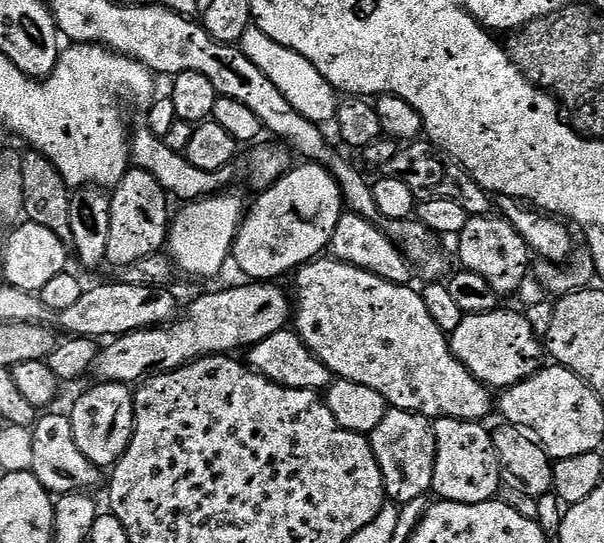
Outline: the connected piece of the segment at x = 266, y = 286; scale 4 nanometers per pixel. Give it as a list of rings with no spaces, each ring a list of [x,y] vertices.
[[[253,280],[249,286],[233,286],[230,290],[217,290],[214,294],[201,294],[189,306],[189,311],[182,313],[176,320],[155,326],[151,330],[136,330],[130,334],[114,337],[109,346],[100,351],[95,367],[96,377],[102,382],[124,382],[137,384],[150,377],[154,372],[174,370],[186,366],[196,358],[206,358],[209,354],[224,354],[244,351],[246,348],[259,344],[259,340],[267,340],[267,336],[275,336],[275,332],[286,329],[291,322],[291,298],[288,293],[280,290],[280,285],[269,280]]]

